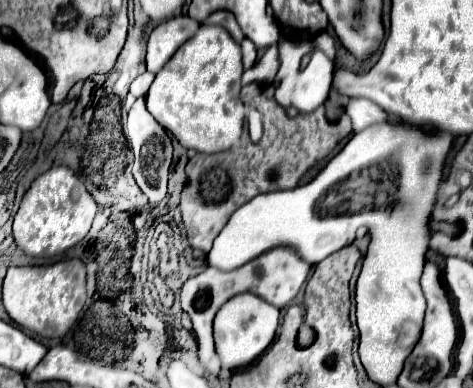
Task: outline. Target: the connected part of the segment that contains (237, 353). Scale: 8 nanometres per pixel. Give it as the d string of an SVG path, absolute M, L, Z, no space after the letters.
M236 294L230 298L214 318L214 340L216 352L222 360L222 368L226 370L240 370L250 366L274 340L276 328L280 322L280 310L254 294Z

